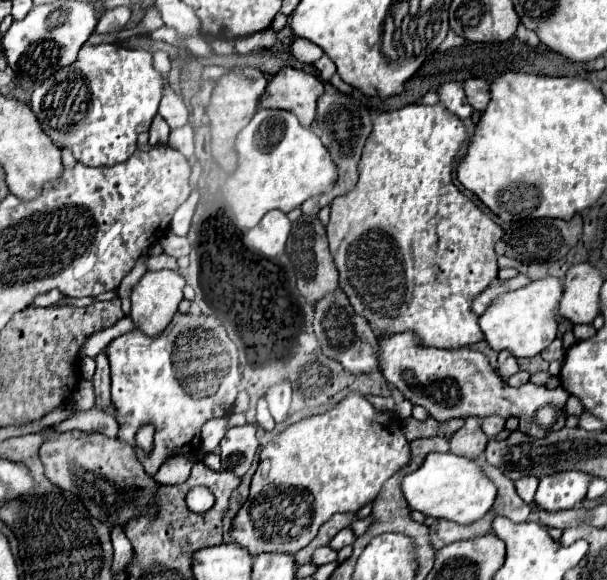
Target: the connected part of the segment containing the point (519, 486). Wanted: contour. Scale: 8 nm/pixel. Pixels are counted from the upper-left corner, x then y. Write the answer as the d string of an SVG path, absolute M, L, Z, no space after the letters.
M524 476L522 480L516 480L516 490L526 504L530 504L534 500L536 488L538 488L538 480L534 476Z

